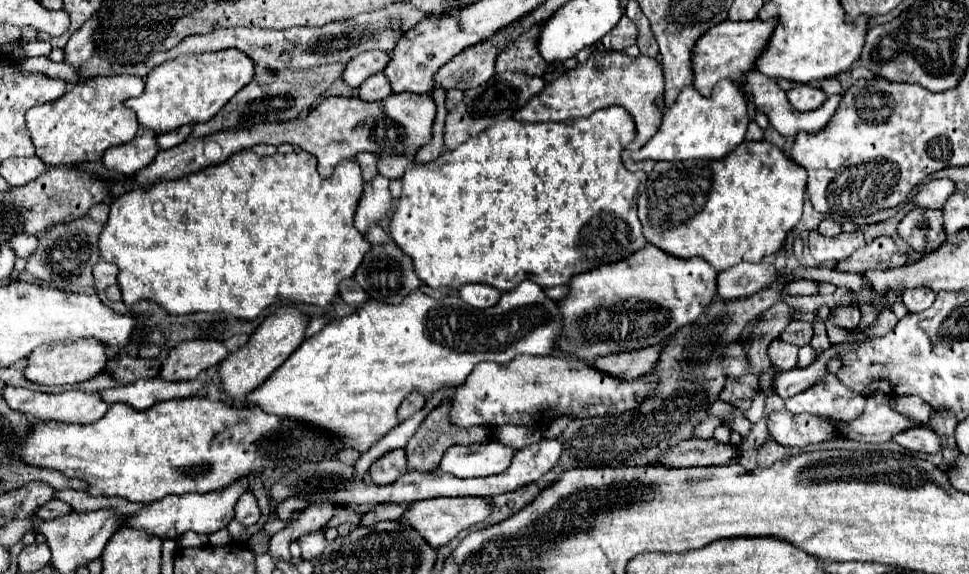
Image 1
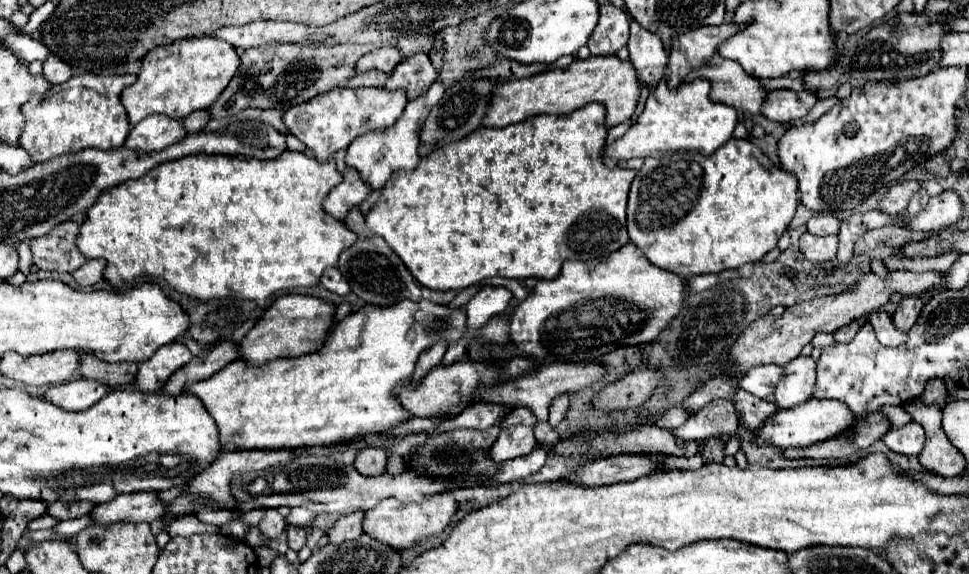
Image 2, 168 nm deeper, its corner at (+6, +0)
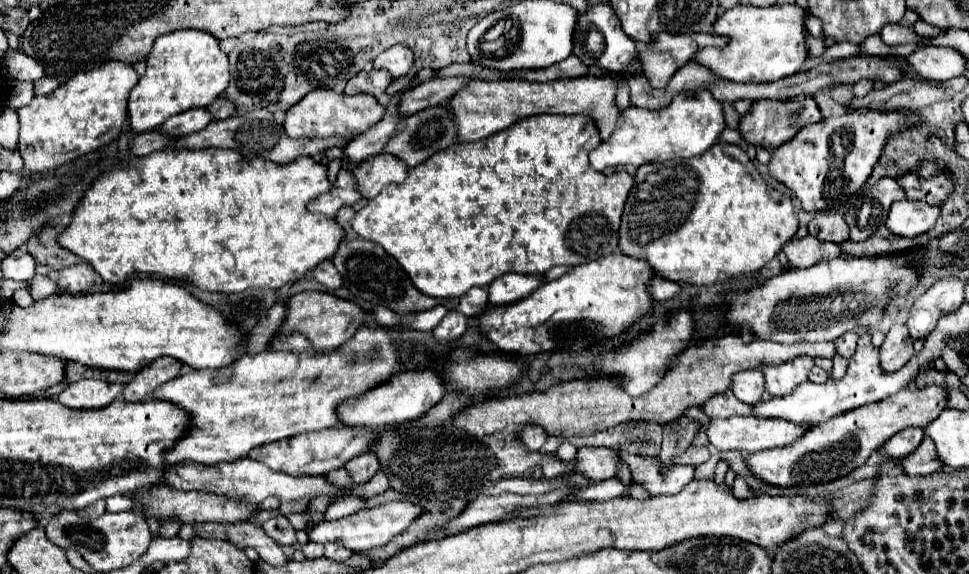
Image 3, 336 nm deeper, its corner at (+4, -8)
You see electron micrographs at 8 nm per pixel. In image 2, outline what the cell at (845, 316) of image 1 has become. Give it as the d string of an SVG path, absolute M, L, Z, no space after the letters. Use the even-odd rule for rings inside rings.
M854 320L854 322L850 322L850 324L842 326L842 328L838 328L838 330L834 332L836 342L850 342L850 340L856 336L858 328L860 328L860 322L858 322L858 320Z

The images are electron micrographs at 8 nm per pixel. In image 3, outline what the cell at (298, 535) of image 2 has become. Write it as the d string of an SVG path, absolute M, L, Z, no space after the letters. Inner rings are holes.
M278 516L278 518L270 518L266 522L262 522L264 532L268 532L270 538L274 538L280 544L292 546L292 542L296 540L296 530L290 526L290 522L286 520L286 516Z

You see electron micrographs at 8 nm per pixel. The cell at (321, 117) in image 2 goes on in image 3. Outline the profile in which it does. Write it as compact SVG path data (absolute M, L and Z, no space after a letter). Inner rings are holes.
M318 88L308 92L298 104L286 110L286 120L284 120L284 130L290 138L300 138L300 136L360 136L368 132L372 126L376 126L386 108L376 102L376 98L368 94L336 94L330 88Z

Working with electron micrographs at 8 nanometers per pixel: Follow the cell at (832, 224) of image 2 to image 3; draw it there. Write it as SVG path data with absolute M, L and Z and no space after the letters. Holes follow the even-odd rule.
M818 212L810 224L808 224L808 232L820 240L830 240L836 244L842 244L848 240L848 224L844 222L842 214L824 214Z

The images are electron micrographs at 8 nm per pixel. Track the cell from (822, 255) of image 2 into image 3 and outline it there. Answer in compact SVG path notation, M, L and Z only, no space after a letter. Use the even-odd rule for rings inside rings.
M814 236L804 238L792 238L782 246L782 252L786 254L792 268L810 268L812 264L818 264L820 260L836 258L840 256L842 248L834 242L824 242Z

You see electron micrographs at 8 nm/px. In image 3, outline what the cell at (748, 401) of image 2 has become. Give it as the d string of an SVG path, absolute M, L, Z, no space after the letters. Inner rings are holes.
M724 390L724 392L712 396L700 408L710 418L730 418L730 416L750 416L752 414L752 406L736 400L736 396L732 396L730 390Z

